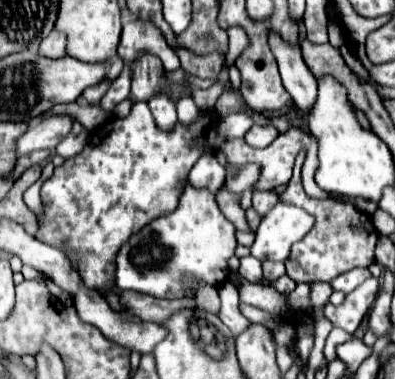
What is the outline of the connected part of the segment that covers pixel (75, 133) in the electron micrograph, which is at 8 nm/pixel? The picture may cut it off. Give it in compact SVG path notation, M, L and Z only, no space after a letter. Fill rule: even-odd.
M73 121L71 133L63 139L63 143L57 145L57 155L65 157L65 159L77 155L87 145L87 137L89 137L89 131L79 121Z

